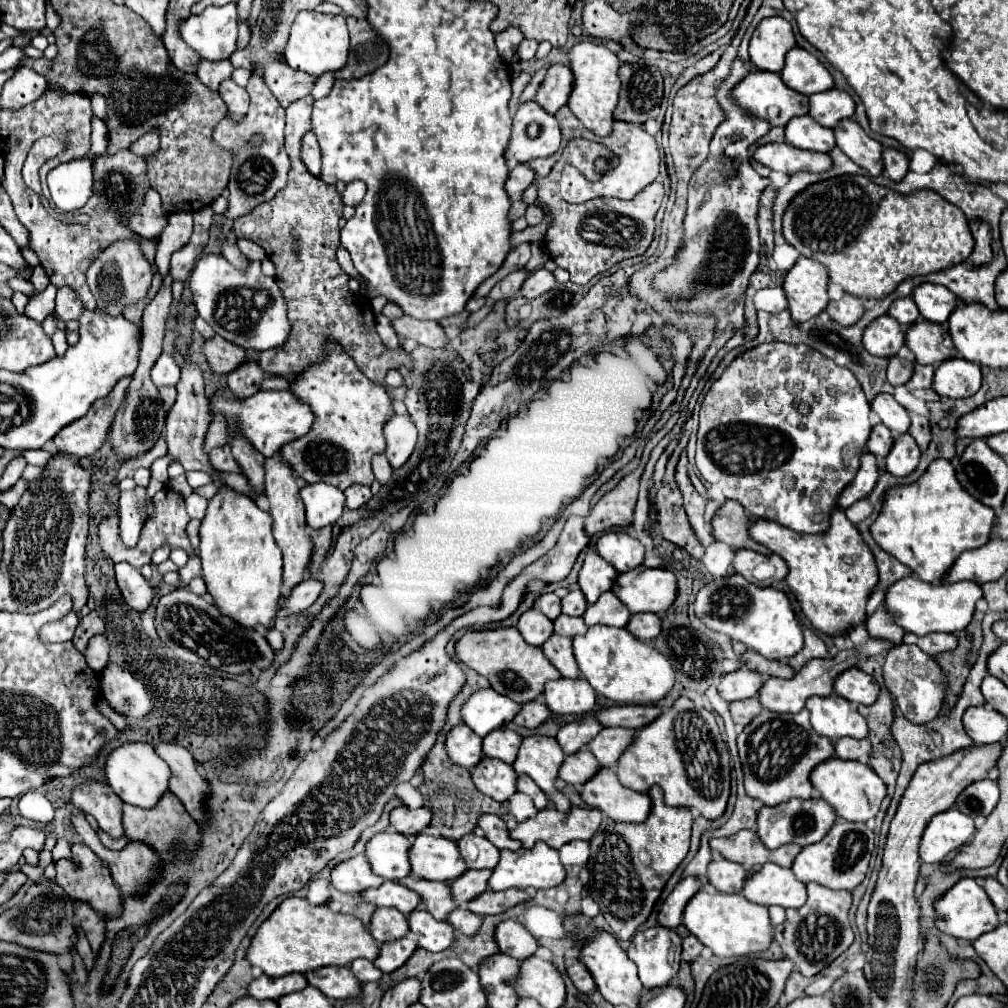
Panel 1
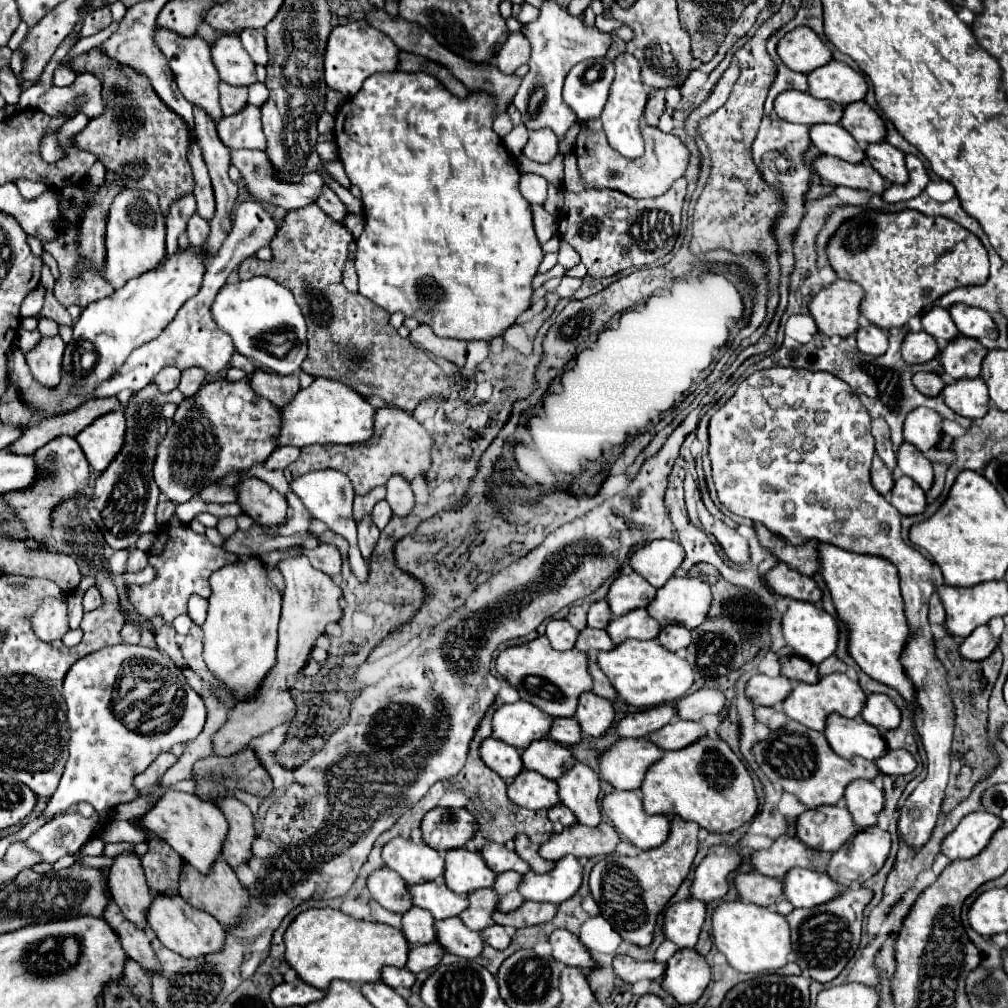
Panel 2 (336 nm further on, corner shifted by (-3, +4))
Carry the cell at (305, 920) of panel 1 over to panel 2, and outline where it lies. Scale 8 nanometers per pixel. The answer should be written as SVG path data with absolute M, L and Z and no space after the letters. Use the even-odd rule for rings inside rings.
M309 908L301 912L285 932L285 958L299 978L319 990L327 990L333 980L347 980L355 984L379 982L385 966L405 968L409 942L403 932L365 920L355 920L341 910Z

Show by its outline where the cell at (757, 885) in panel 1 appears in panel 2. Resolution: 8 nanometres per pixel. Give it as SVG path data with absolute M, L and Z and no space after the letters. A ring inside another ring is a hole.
M805 868L791 870L785 876L783 884L783 894L795 908L819 906L823 902L831 902L831 898L837 898L843 892L841 886L829 878L829 874Z

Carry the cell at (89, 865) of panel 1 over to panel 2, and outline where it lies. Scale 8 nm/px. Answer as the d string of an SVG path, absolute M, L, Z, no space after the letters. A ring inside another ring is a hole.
M115 900L109 902L103 918L113 926L113 930L119 934L121 938L121 946L123 950L129 954L129 958L133 958L137 964L143 966L143 970L149 972L161 972L159 960L155 958L155 952L151 948L149 936L135 928L131 922L127 922L127 918L123 918L119 906L115 906Z

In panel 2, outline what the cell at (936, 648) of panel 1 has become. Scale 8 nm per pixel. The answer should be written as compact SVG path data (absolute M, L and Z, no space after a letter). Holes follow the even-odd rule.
M979 626L969 638L965 638L959 652L963 658L969 660L985 660L987 654L991 654L997 646L999 646L999 638L991 636L987 626Z

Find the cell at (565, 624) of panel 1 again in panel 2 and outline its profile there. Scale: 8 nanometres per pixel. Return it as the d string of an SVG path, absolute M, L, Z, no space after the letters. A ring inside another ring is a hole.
M585 628L579 634L579 640L575 644L575 648L583 650L583 652L599 652L599 650L613 650L615 644L611 642L609 634L605 630L597 630L597 628Z

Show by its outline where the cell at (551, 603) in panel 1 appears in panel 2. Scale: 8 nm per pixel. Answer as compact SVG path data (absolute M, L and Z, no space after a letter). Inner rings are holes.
M573 606L569 616L567 616L567 622L577 628L577 630L583 630L587 626L587 612L581 608L581 606Z

